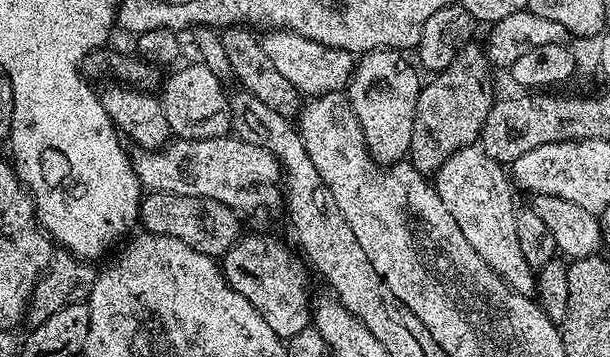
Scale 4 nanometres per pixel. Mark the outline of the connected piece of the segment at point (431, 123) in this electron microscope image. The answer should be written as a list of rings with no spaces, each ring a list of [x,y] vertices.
[[[470,43],[457,53],[456,59],[436,74],[434,81],[426,80],[415,107],[415,127],[411,127],[411,147],[407,158],[426,175],[436,174],[455,151],[468,145],[478,144],[483,123],[491,111],[493,94],[493,73],[489,58],[480,44]]]

